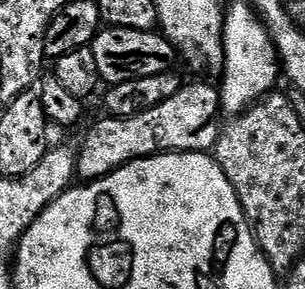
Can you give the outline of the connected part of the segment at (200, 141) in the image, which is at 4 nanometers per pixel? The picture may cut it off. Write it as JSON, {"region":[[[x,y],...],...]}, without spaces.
{"region":[[[193,83],[190,87],[189,84],[182,85],[175,97],[163,101],[163,105],[155,109],[147,109],[147,113],[126,119],[104,117],[86,133],[81,147],[76,148],[76,178],[81,181],[102,179],[115,169],[137,159],[148,159],[150,155],[179,151],[212,152],[219,134],[217,115],[221,114],[220,90],[209,83]]]}

